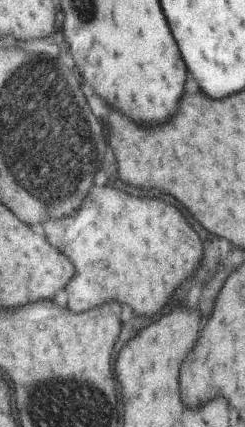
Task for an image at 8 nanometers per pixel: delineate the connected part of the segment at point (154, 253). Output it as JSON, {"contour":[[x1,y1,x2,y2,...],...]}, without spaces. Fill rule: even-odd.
{"contour":[[113,191,113,195,109,199,105,197,105,201,87,199,85,207,77,217,73,216,73,219,63,219,63,221,51,219,45,227,47,227,49,239,53,239,53,245,61,247,61,251,65,251,65,255,69,255,68,258,76,264,77,275,68,285,67,293,68,307,79,315,101,307,103,303,119,301,135,307,137,315,155,317,157,313,163,311,163,307,171,303,177,289,197,273,205,257,205,245,201,235,193,229,193,225,189,223,189,219,179,207,163,199,133,197,125,191]]}

